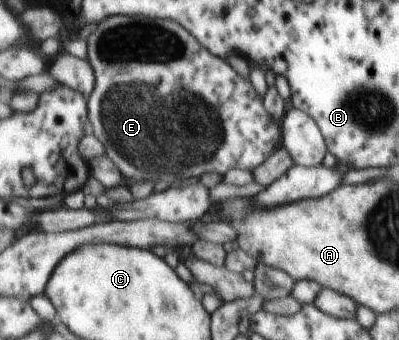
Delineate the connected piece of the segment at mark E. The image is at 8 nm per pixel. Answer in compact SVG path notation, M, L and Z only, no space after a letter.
M117 16L108 18L100 24L100 28L96 28L88 34L86 38L86 54L90 58L90 62L94 60L94 72L96 72L96 88L94 88L94 96L90 96L90 131L103 144L105 152L120 168L120 172L124 174L124 178L128 178L131 182L160 182L164 180L168 183L176 182L181 179L193 184L200 176L204 174L212 174L217 172L221 175L230 172L232 168L240 168L242 170L256 170L272 157L272 154L281 146L282 129L281 125L274 120L274 116L266 110L264 106L265 98L258 94L258 90L254 88L251 77L244 78L240 76L226 60L214 56L208 48L202 46L193 34L190 34L182 24L178 24L175 20L163 18L148 18L148 16Z

